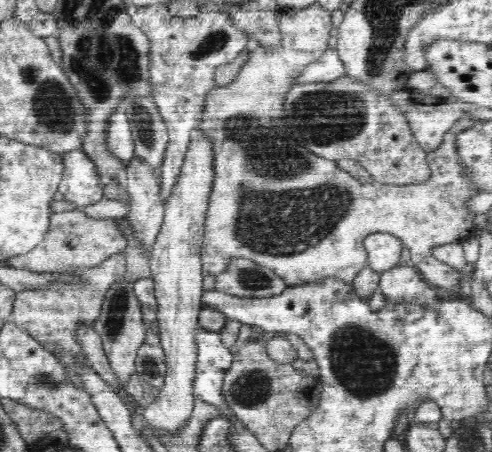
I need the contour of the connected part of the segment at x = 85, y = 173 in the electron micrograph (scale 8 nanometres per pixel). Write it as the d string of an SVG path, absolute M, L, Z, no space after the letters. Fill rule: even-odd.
M83 149L71 150L62 154L64 175L57 191L77 206L87 206L99 202L103 197L104 183L99 177L98 167ZM71 162L71 166L67 166Z

